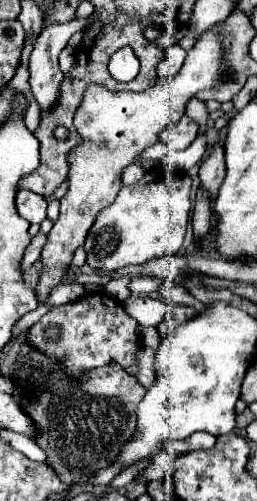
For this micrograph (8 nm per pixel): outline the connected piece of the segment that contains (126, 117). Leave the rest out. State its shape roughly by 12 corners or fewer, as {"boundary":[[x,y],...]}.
{"boundary":[[205,31],[141,93],[85,91],[67,193],[41,251],[43,303],[115,201],[121,171],[197,91],[235,71]]}

